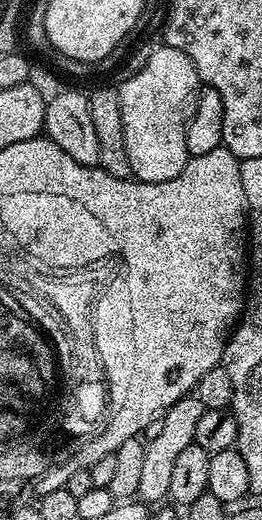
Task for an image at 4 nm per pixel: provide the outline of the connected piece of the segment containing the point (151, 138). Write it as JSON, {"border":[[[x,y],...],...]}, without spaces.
{"border":[[[159,44],[148,56],[147,63],[118,87],[121,124],[125,128],[125,156],[129,156],[129,168],[138,181],[173,180],[173,176],[185,168],[189,155],[185,148],[187,128],[183,98],[190,99],[200,85],[193,60],[177,48]]]}

